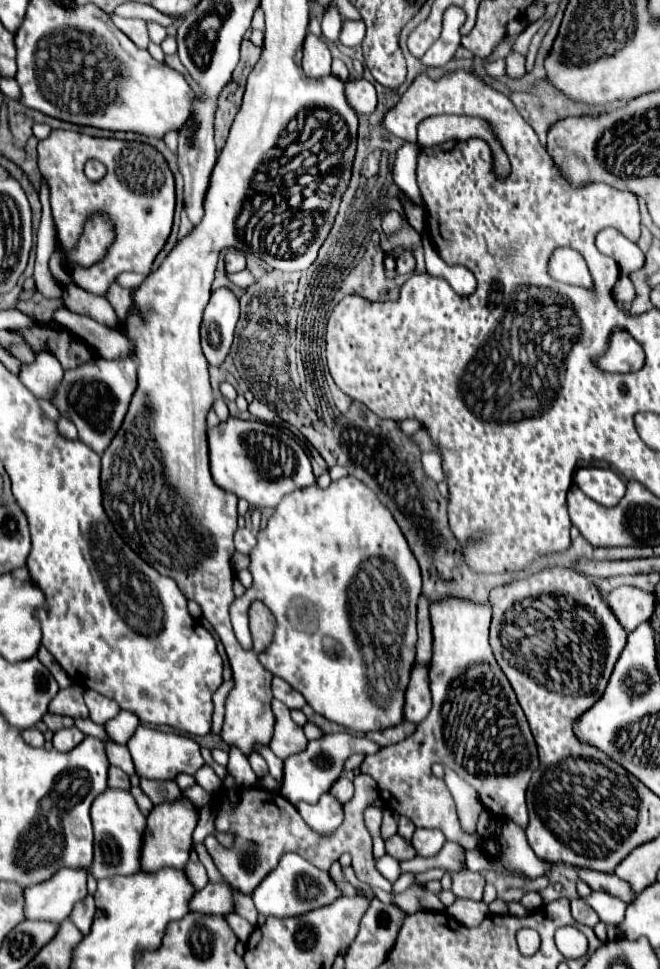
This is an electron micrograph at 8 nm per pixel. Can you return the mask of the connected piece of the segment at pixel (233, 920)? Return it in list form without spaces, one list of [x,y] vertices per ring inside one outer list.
[[[228,913],[228,915],[224,915],[224,919],[228,921],[230,929],[240,937],[240,941],[246,943],[246,939],[250,937],[250,933],[252,933],[254,927],[252,927],[244,917],[240,917],[240,915],[236,915],[236,913]]]

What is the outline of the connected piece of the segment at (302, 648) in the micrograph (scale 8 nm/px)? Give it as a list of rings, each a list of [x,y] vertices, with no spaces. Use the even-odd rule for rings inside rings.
[[[348,475],[330,483],[326,489],[312,485],[284,495],[266,527],[258,533],[258,545],[250,553],[248,569],[254,583],[230,607],[232,627],[240,645],[252,649],[246,611],[252,601],[260,599],[276,617],[274,639],[266,651],[258,653],[260,663],[270,673],[298,689],[316,713],[348,727],[350,731],[368,733],[402,723],[404,689],[416,655],[416,603],[422,589],[422,577],[418,561],[410,553],[390,509],[374,497],[374,491]],[[364,651],[370,661],[388,661],[388,667],[394,667],[396,673],[394,669],[376,667],[374,663],[370,663],[366,671]]]

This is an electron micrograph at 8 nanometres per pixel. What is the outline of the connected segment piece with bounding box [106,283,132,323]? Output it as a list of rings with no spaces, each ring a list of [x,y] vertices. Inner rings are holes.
[[[116,283],[108,289],[108,295],[106,295],[106,299],[112,303],[112,307],[116,309],[116,313],[118,313],[118,317],[120,317],[120,321],[124,323],[124,319],[126,319],[126,315],[128,315],[128,309],[132,307],[132,297],[130,297],[130,293],[132,293],[132,289],[122,289],[122,287],[118,287]]]

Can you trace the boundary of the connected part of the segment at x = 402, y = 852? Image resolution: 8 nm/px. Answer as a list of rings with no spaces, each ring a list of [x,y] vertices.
[[[392,835],[392,837],[386,839],[384,843],[386,843],[386,853],[392,855],[394,859],[398,859],[398,861],[416,857],[416,851],[414,851],[414,847],[410,845],[410,841],[406,841],[406,839],[400,837],[400,835]]]

